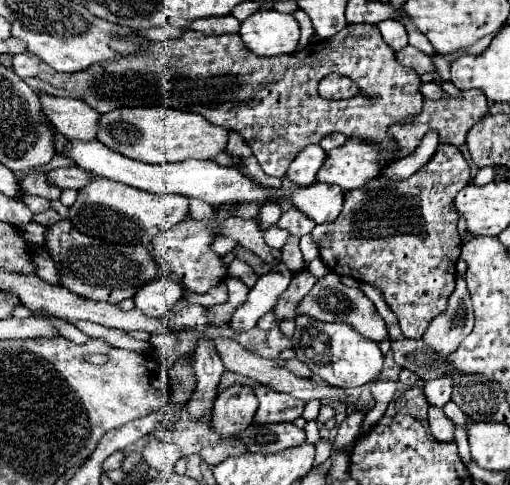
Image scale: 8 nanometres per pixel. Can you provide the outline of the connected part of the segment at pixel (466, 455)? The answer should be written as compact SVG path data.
M455 426L454 442L458 444L458 450L460 450L462 462L464 462L464 464L470 464L470 462L472 462L472 458L470 458L470 448L468 448L468 434L466 434L466 430L464 430L464 428Z

